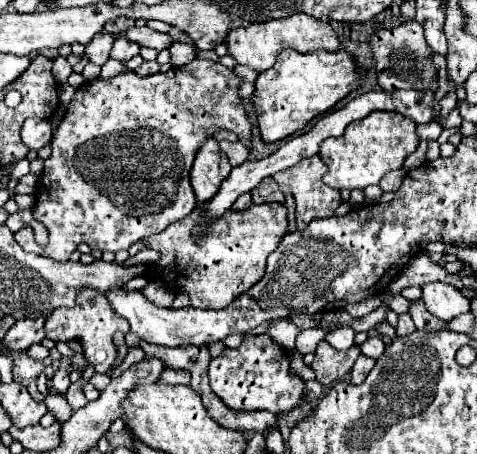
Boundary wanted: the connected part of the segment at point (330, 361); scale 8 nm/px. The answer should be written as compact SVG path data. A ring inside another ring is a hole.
M319 341L317 349L315 349L315 361L311 367L321 385L333 385L351 371L351 367L359 355L361 355L359 347L351 347L347 351L337 351L327 341Z

